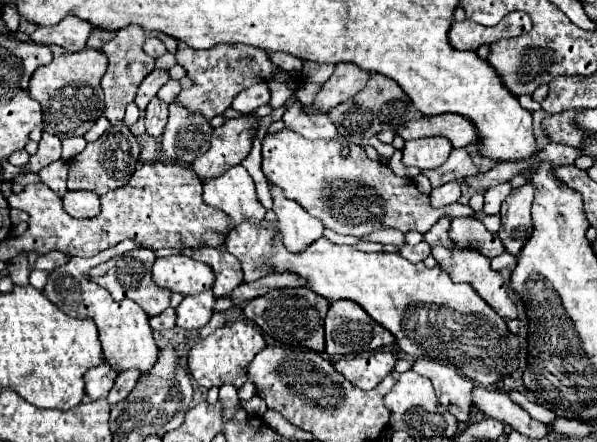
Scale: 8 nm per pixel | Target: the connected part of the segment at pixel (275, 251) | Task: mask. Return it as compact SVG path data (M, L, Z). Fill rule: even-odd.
M244 221L242 225L234 227L226 235L224 243L226 251L230 251L240 263L244 271L244 283L256 281L270 273L286 273L292 271L300 277L308 279L308 287L316 291L318 295L326 297L330 303L340 299L356 301L378 325L388 329L400 349L412 357L430 357L438 361L450 361L454 367L458 367L468 379L478 383L480 387L490 387L502 381L504 377L512 375L518 369L518 353L520 353L520 341L518 337L508 331L506 321L492 311L488 303L468 285L468 283L452 283L450 277L440 269L428 269L424 263L410 263L400 253L362 253L354 249L352 245L334 245L326 241L324 237L314 241L314 245L302 255L294 255L282 247L282 237L278 235L278 225L268 225L266 221L260 221L258 225Z

